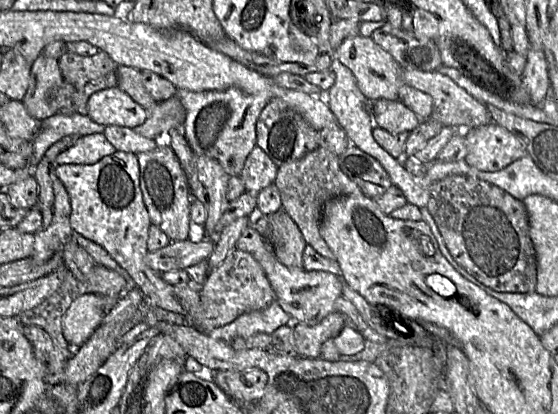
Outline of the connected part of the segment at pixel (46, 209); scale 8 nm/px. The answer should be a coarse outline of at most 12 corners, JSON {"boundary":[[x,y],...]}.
{"boundary":[[79,136],[63,137],[31,167],[42,226],[31,258],[46,261],[71,239],[71,205],[56,157]]}

